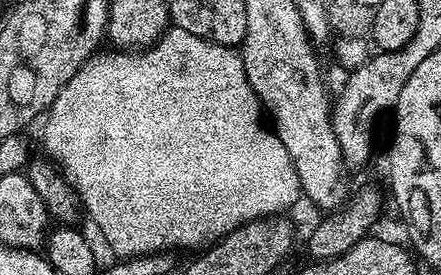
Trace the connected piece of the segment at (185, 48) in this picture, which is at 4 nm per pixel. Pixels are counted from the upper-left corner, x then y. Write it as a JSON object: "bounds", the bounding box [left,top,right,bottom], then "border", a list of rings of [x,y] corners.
{"bounds":[44,26,302,257],"border":[[[170,26],[165,34],[151,47],[130,53],[125,49],[108,49],[95,53],[59,89],[59,97],[49,106],[44,116],[45,151],[44,154],[59,168],[68,183],[73,186],[86,216],[93,218],[95,226],[101,230],[103,238],[109,242],[111,250],[117,257],[140,257],[158,253],[176,252],[176,247],[204,248],[212,245],[227,233],[231,233],[243,223],[253,219],[268,219],[274,215],[288,212],[288,207],[296,199],[302,198],[299,177],[295,173],[295,165],[291,161],[291,153],[283,149],[283,141],[268,126],[261,124],[263,108],[253,92],[253,86],[245,76],[245,66],[237,47],[224,47],[203,37],[195,37],[187,33],[187,29]]]}

